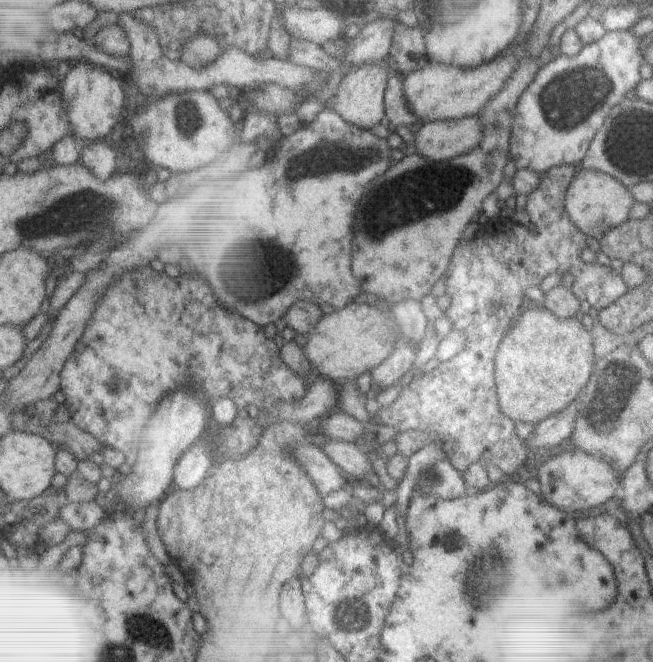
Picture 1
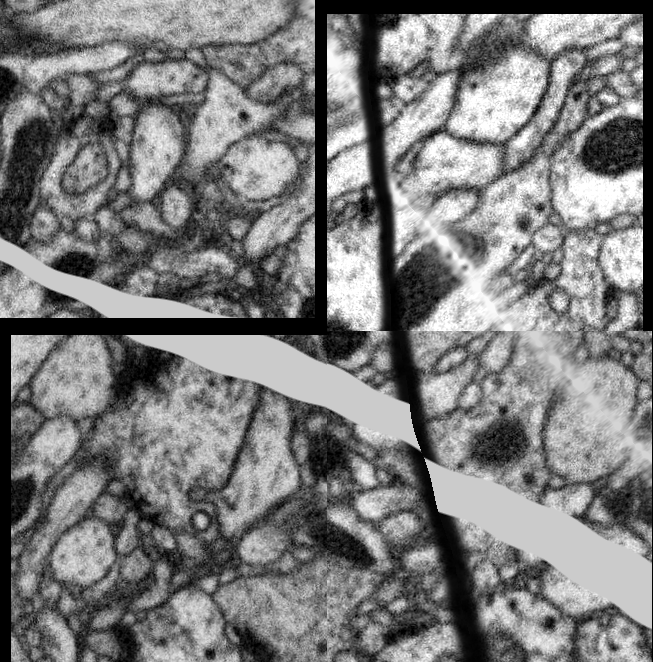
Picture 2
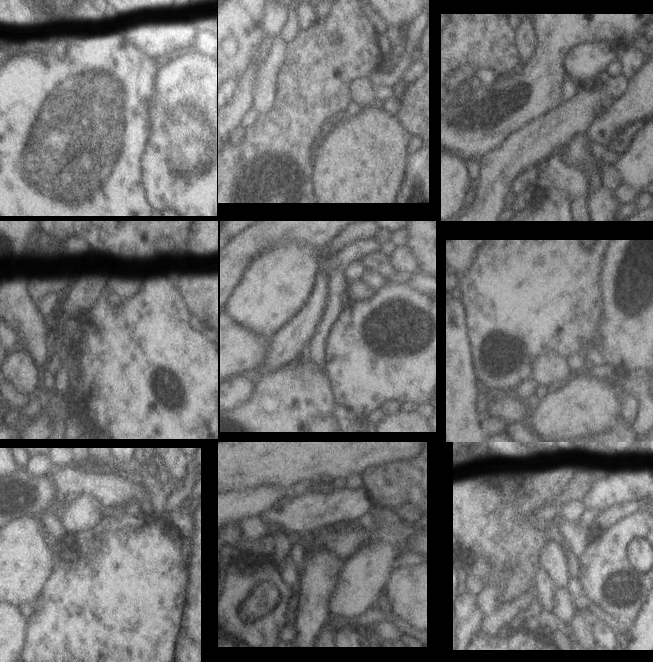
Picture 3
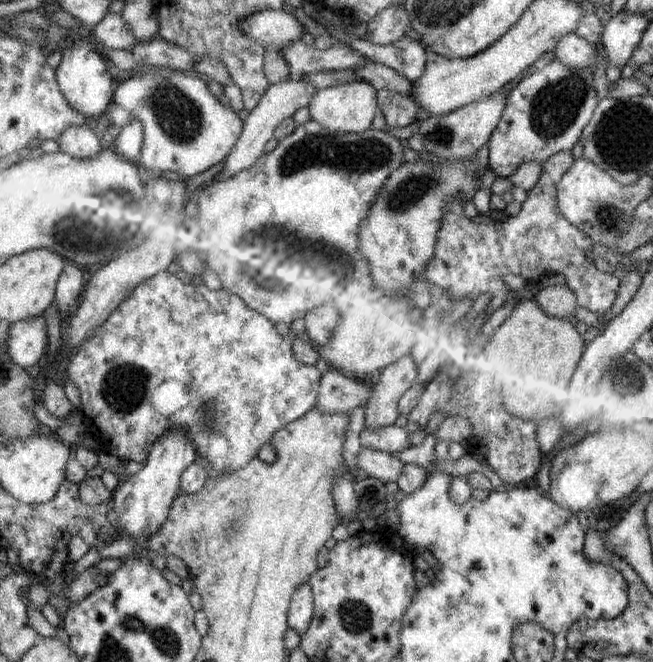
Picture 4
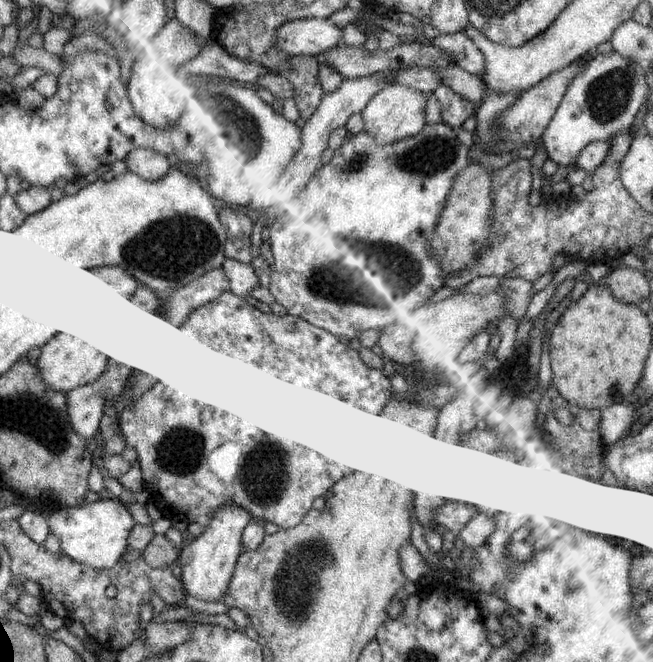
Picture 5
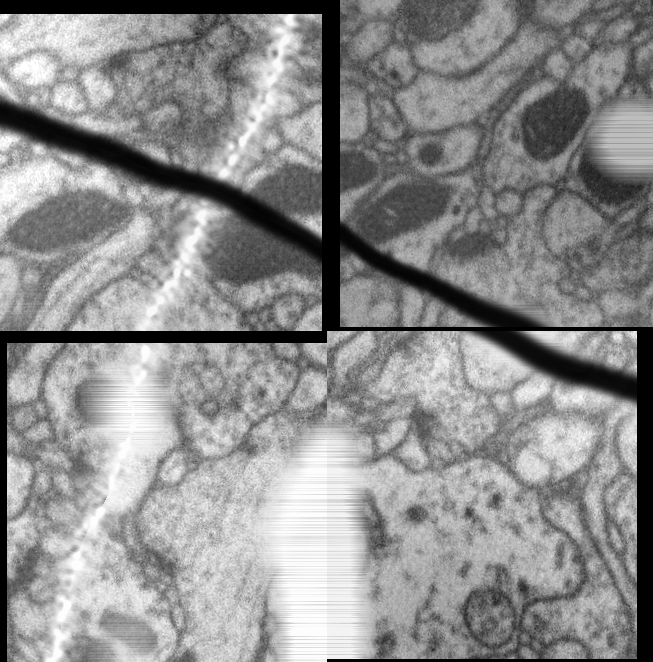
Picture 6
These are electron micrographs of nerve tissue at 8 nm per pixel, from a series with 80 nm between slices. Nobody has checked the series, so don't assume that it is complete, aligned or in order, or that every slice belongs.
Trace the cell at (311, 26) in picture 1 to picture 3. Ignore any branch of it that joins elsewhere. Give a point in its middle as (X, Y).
(584, 62)

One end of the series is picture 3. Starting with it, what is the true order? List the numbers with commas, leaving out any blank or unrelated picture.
3, 2, 1, 6, 4, 5

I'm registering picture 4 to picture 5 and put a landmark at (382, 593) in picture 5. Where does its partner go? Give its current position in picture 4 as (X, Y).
(316, 542)

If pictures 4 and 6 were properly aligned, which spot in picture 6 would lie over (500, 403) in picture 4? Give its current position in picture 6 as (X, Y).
(459, 376)

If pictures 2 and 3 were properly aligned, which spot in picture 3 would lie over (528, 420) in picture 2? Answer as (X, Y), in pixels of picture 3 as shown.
(294, 164)

